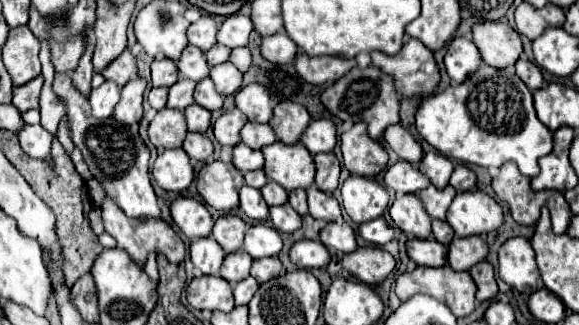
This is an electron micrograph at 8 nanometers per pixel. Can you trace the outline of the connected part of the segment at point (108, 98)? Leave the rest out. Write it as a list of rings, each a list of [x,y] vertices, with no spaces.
[[[105,81],[99,89],[93,89],[91,95],[89,95],[89,103],[93,107],[93,115],[97,119],[111,117],[115,105],[119,103],[119,95],[121,95],[121,89],[115,87],[115,83],[111,83],[111,81]]]

